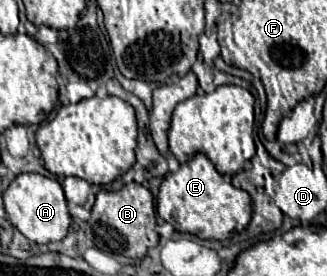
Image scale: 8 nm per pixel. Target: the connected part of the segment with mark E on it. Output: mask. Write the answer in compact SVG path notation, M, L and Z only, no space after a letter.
M198 153L188 163L180 165L178 171L164 175L160 193L156 199L158 215L180 233L190 233L200 239L228 239L234 231L244 231L252 219L250 195L236 189L232 183L214 169L206 155Z

